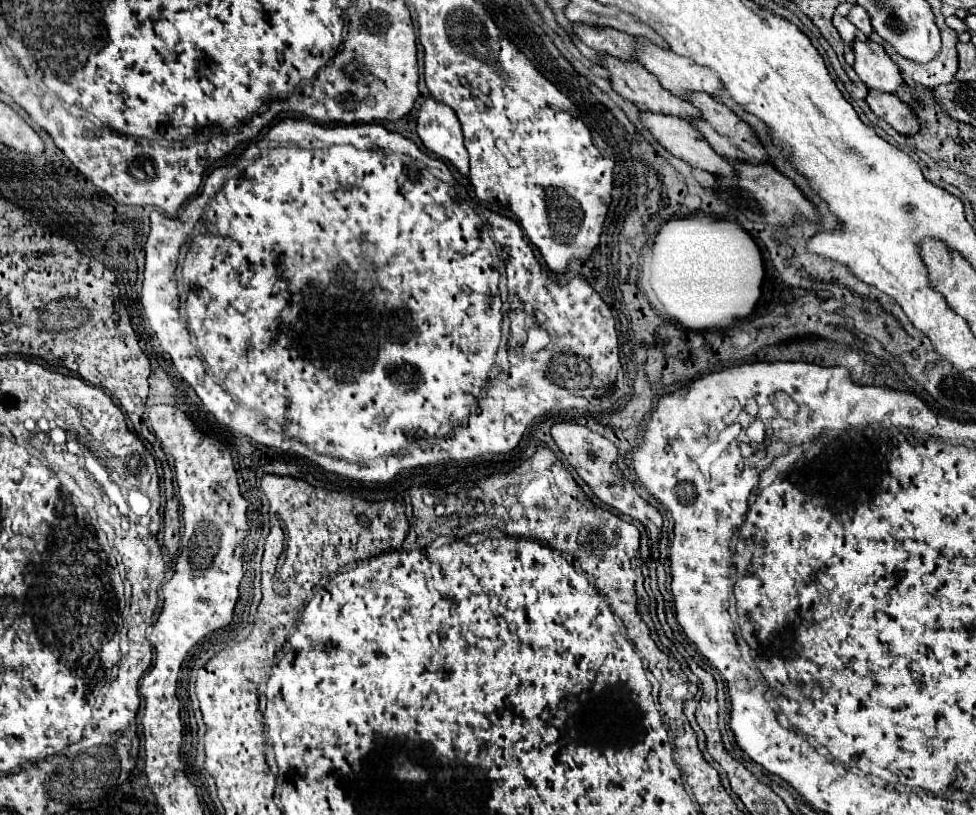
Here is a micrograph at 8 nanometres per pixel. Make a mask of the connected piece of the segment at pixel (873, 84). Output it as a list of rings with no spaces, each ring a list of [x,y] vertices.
[[[857,39],[853,43],[853,53],[855,53],[853,69],[869,89],[879,89],[883,93],[897,93],[903,87],[899,67],[887,57],[881,45],[869,39],[863,41]]]

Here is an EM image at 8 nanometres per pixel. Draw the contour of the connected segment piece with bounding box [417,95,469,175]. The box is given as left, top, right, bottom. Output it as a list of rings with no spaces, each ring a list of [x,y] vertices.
[[[425,97],[417,113],[417,135],[423,145],[441,159],[457,167],[461,175],[469,173],[469,155],[463,145],[463,133],[455,111],[449,105]]]

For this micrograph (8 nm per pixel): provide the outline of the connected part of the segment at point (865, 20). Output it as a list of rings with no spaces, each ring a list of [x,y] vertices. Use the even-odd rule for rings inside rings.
[[[853,5],[851,11],[849,11],[849,15],[847,15],[847,19],[849,19],[865,37],[869,37],[869,35],[873,33],[873,29],[871,29],[871,17],[869,17],[869,13],[867,13],[861,5]]]

